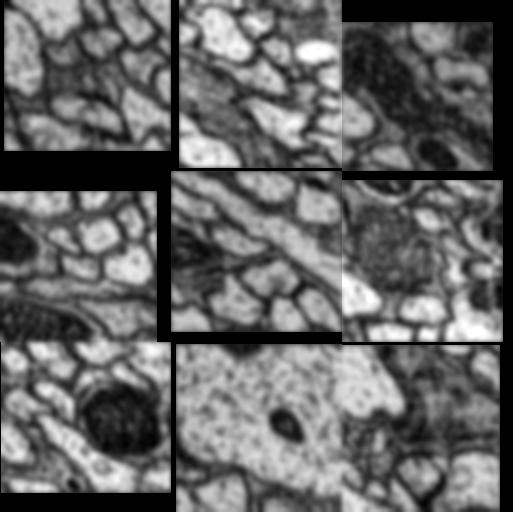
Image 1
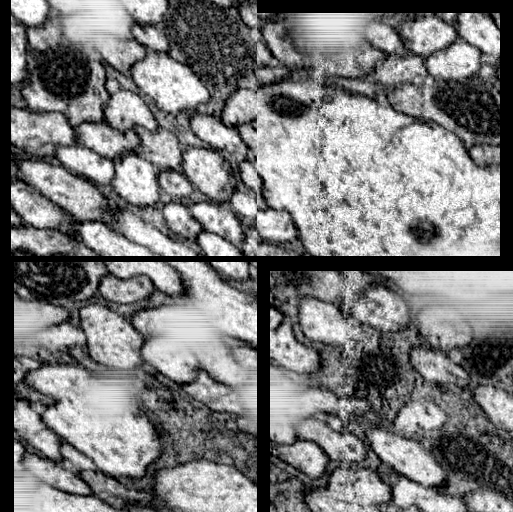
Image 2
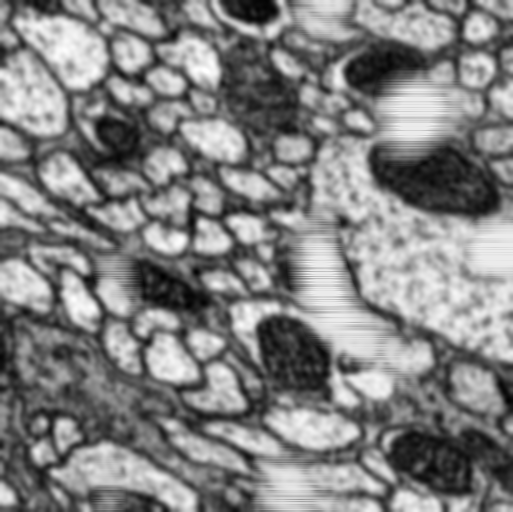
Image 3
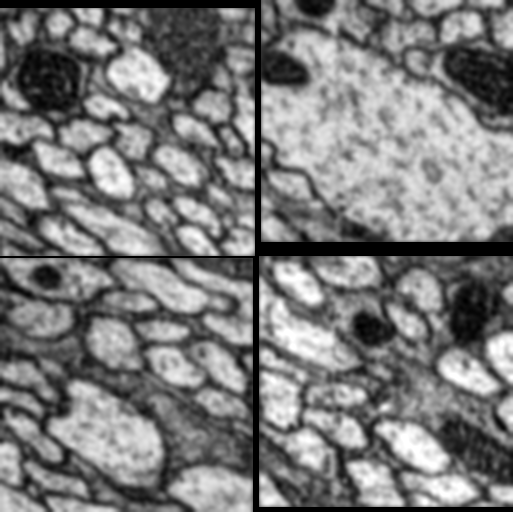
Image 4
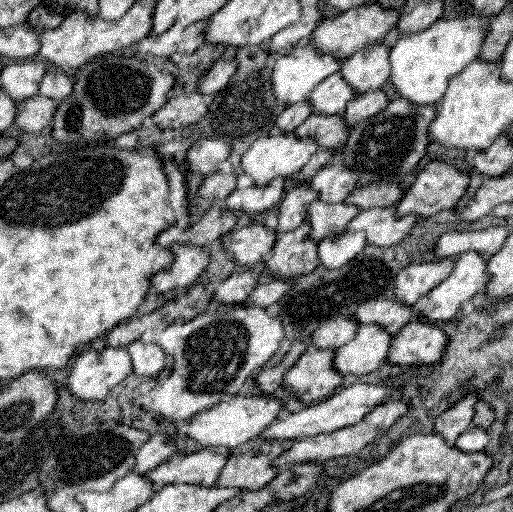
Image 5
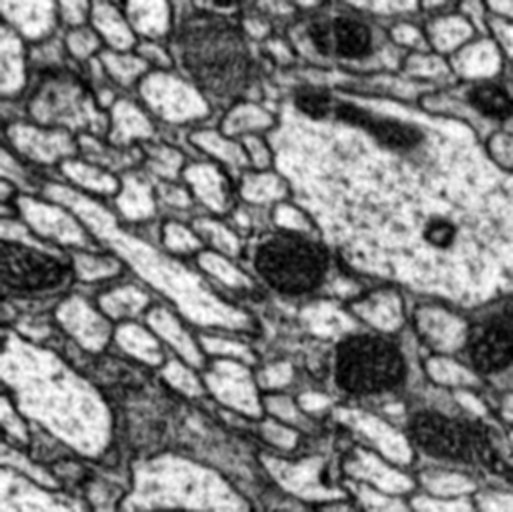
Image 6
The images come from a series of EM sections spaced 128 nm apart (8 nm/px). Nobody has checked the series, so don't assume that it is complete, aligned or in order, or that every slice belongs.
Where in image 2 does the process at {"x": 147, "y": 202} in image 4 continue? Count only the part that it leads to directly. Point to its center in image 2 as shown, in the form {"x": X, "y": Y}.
{"x": 179, "y": 222}

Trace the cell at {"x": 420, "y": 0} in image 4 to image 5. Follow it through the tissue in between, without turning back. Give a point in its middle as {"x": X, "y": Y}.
{"x": 21, "y": 80}

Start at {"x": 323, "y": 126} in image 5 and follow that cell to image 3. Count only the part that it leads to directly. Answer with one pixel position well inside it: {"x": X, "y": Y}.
{"x": 163, "y": 116}

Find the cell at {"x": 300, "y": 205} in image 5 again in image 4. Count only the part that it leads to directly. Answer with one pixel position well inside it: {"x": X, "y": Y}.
{"x": 132, "y": 140}

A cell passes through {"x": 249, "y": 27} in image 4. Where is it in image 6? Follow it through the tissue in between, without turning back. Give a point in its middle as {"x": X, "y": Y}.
{"x": 276, "y": 48}

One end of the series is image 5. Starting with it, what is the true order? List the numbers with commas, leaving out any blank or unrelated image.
5, 3, 1, 6, 2, 4

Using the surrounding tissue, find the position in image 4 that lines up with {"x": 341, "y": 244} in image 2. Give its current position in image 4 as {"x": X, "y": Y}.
{"x": 359, "y": 217}

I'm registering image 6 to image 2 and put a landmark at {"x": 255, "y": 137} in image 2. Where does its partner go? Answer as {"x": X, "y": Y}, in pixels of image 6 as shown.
{"x": 245, "y": 137}

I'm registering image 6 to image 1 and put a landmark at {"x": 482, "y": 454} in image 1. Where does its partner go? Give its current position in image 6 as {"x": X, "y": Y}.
{"x": 153, "y": 450}

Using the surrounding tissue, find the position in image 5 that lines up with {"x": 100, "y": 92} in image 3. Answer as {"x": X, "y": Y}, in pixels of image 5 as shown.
{"x": 412, "y": 92}

